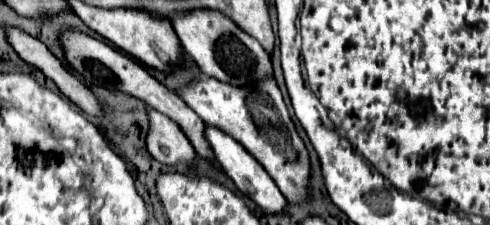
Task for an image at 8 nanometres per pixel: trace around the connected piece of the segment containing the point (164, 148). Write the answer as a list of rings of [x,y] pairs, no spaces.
[[[148,110],[148,134],[146,134],[148,152],[162,164],[176,166],[178,162],[190,164],[196,156],[188,136],[182,128],[168,116]]]

